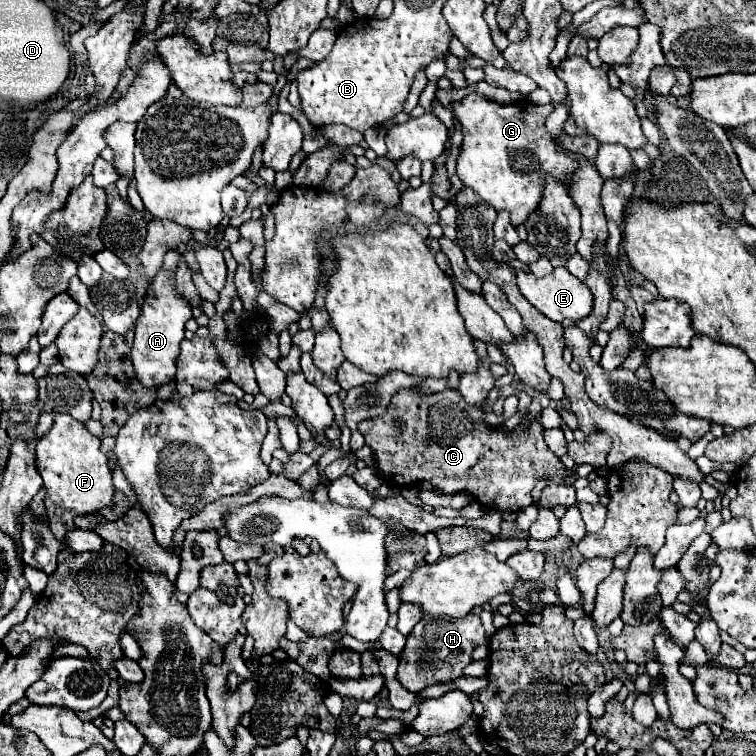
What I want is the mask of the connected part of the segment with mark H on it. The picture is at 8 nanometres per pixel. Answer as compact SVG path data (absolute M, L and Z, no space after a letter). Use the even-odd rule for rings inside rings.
M468 613L462 619L436 619L436 617L428 619L428 617L424 617L412 629L412 633L406 637L406 647L398 655L400 665L398 665L396 679L402 683L402 687L406 687L412 693L420 693L428 685L450 683L462 675L466 665L472 663L472 651L478 645L482 645L484 641L486 641L486 631L484 631L478 615ZM426 627L428 627L428 633L432 635L432 643L426 641L426 635L424 635ZM426 651L436 653L436 655L424 655Z

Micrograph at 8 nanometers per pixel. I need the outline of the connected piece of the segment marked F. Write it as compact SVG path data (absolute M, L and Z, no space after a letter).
M54 413L52 429L36 443L36 467L44 479L48 525L56 539L62 539L64 531L74 527L72 521L76 515L98 513L102 507L112 505L116 489L108 457L100 449L100 439L94 437L84 423L70 415Z

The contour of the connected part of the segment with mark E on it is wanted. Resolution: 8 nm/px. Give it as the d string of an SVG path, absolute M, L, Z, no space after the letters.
M558 267L554 269L550 275L538 279L538 277L528 277L528 273L524 271L516 271L518 277L518 289L520 293L528 299L530 305L534 305L542 315L546 315L552 321L562 321L562 319L584 319L586 315L590 315L592 307L594 307L594 297L592 291L586 287L584 281L574 279L574 275L570 275L570 271L566 271L566 267Z

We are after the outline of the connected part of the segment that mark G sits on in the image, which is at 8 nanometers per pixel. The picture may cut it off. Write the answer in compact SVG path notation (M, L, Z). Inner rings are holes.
M470 93L452 103L454 119L464 137L458 153L458 179L464 187L474 189L496 211L506 209L510 221L516 225L524 223L528 213L538 207L546 173L564 181L576 167L576 161L554 145L544 125L550 111L552 105L538 107L526 101L500 105L478 93Z

